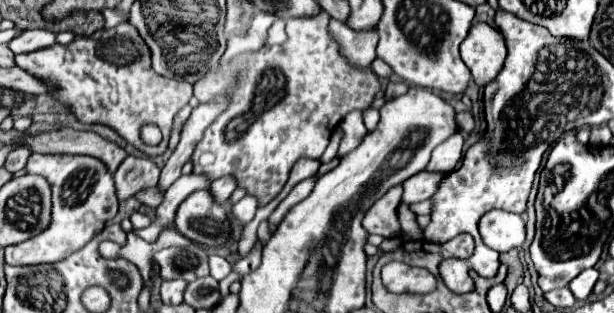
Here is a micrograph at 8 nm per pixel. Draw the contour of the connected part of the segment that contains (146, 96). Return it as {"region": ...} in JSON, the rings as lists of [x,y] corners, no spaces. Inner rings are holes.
{"region":[[[128,22],[112,30],[96,32],[92,38],[76,38],[68,46],[56,44],[46,50],[18,54],[16,66],[50,82],[56,96],[72,106],[78,120],[86,124],[102,122],[112,126],[122,138],[148,156],[164,154],[168,148],[172,120],[192,96],[192,84],[174,82],[152,70],[144,40]],[[144,124],[156,124],[160,128],[162,142],[158,146],[148,146],[140,138],[140,128]]]}

